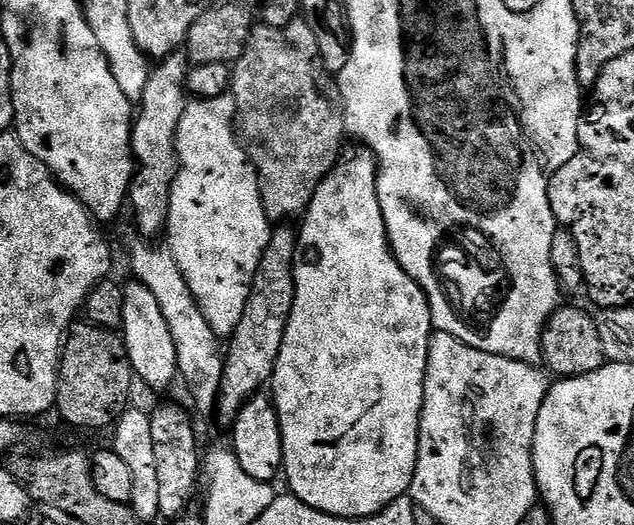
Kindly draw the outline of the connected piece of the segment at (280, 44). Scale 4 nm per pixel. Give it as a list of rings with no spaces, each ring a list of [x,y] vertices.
[[[299,18],[293,20],[284,28],[267,28],[255,26],[250,31],[248,46],[244,54],[232,68],[232,95],[236,107],[236,131],[242,141],[242,147],[250,158],[250,163],[258,171],[258,179],[262,185],[262,201],[266,207],[266,215],[274,222],[290,222],[293,216],[301,217],[310,207],[316,190],[321,186],[322,180],[338,165],[338,158],[342,155],[344,141],[347,139],[346,112],[342,108],[342,95],[338,92],[335,77],[320,60],[320,46],[316,46],[316,34],[312,34],[312,26],[308,26],[305,20]]]

